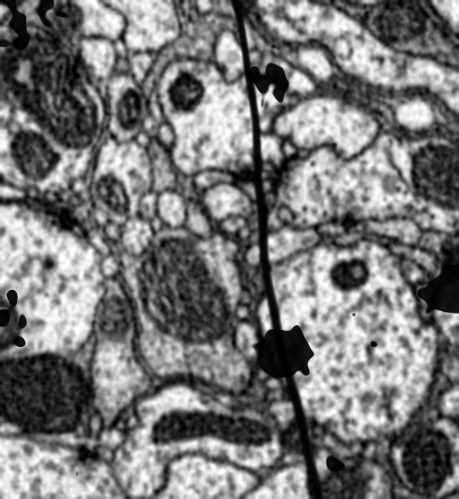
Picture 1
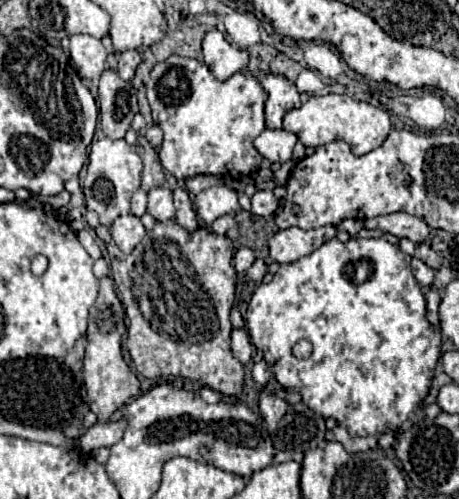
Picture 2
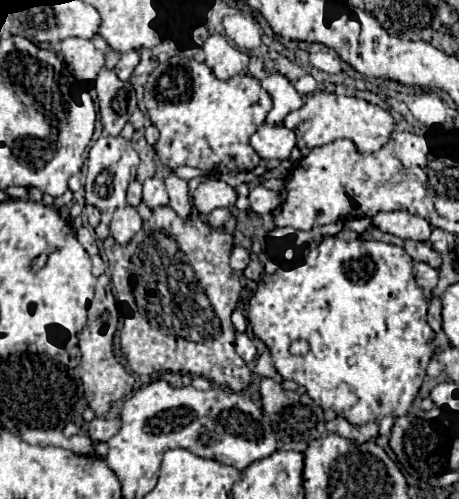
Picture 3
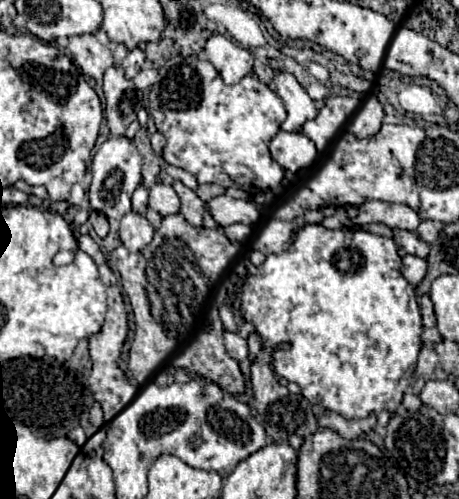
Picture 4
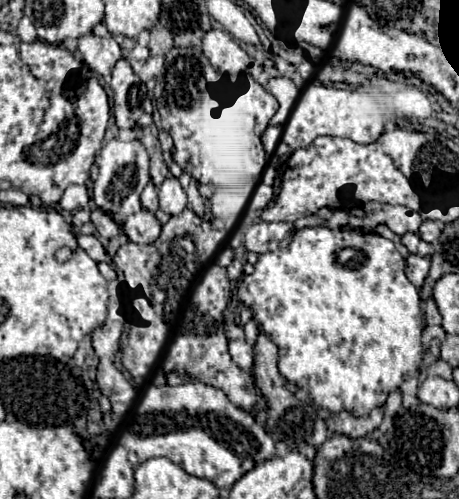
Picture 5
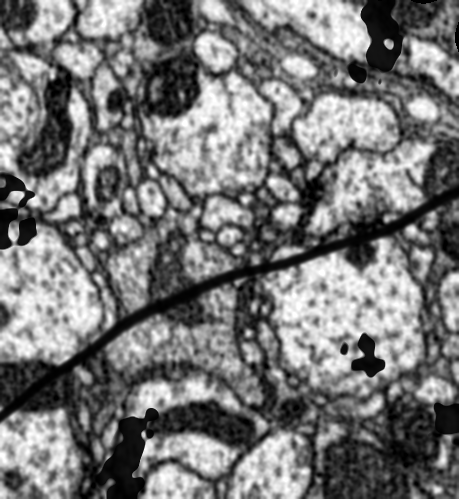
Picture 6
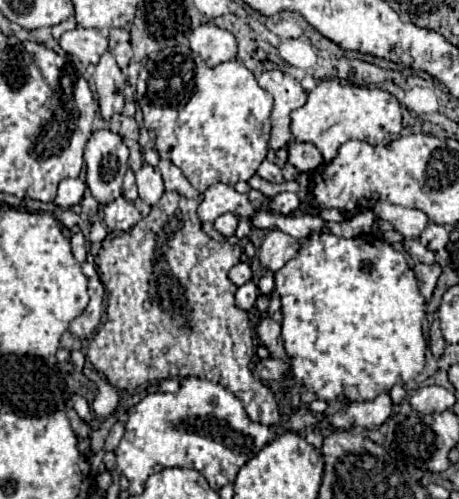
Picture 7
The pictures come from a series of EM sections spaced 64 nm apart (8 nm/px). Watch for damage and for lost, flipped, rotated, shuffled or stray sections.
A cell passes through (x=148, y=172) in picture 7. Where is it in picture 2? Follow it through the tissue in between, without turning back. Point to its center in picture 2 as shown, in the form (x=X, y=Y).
(x=161, y=207)

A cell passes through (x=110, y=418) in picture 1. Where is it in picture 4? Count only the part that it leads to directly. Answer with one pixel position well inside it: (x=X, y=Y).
(x=111, y=389)

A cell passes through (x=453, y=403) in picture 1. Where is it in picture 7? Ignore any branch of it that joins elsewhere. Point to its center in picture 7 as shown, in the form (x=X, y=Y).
(x=431, y=399)

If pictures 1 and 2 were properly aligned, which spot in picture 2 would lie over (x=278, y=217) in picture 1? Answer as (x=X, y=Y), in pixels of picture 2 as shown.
(x=289, y=215)

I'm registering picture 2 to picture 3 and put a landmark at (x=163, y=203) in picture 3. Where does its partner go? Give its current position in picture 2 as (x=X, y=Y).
(x=167, y=209)

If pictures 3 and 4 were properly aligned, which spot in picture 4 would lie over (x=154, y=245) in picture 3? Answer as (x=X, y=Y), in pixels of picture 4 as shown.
(x=169, y=258)

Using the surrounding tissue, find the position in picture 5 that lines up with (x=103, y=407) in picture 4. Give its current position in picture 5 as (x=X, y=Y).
(x=111, y=410)

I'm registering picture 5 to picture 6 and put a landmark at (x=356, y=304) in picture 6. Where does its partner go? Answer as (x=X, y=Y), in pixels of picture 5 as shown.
(x=351, y=303)

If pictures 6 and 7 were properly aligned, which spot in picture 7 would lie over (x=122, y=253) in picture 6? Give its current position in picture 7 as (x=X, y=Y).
(x=117, y=241)

